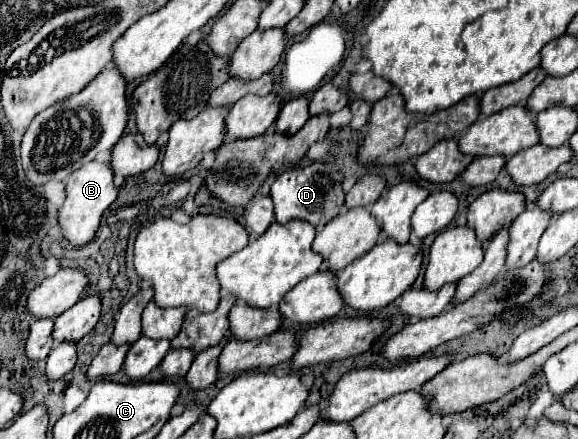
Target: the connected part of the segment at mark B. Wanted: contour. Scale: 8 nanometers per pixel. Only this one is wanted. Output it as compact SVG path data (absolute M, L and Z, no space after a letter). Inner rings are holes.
M91 161L81 169L73 171L67 181L67 201L59 211L59 223L65 239L69 239L75 247L83 247L85 243L89 243L99 229L103 211L117 199L117 193L119 189L113 183L113 171L109 161Z

